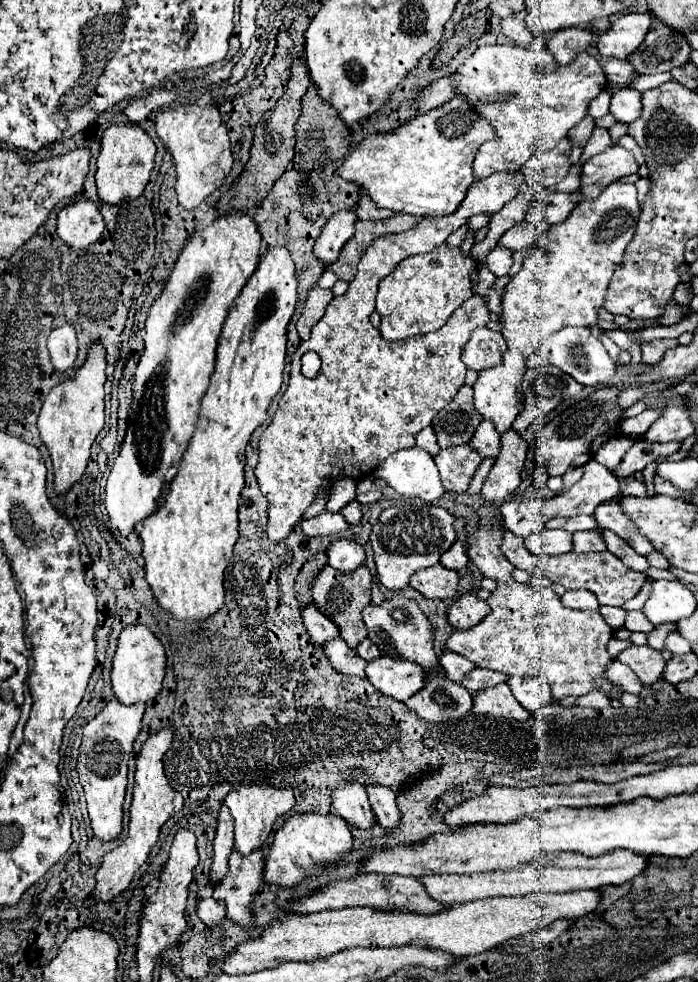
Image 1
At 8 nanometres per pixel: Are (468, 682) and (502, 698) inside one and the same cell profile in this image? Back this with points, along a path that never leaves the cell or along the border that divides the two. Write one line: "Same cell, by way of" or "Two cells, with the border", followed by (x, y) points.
Two cells, with the border (473, 695), (475, 695), (475, 693), (481, 692), (482, 690), (485, 690), (486, 688), (493, 688), (498, 684), (507, 682)

